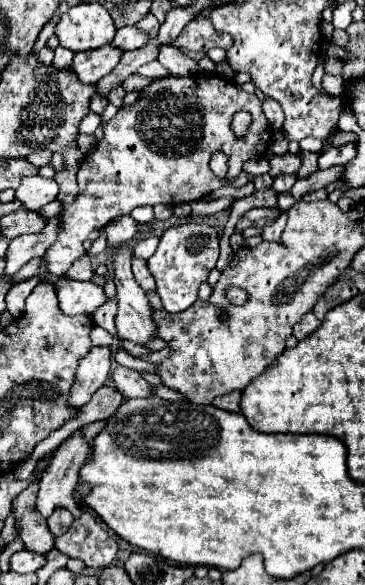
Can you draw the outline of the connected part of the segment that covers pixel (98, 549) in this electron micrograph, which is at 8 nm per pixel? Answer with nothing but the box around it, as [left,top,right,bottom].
[56,482,118,568]

